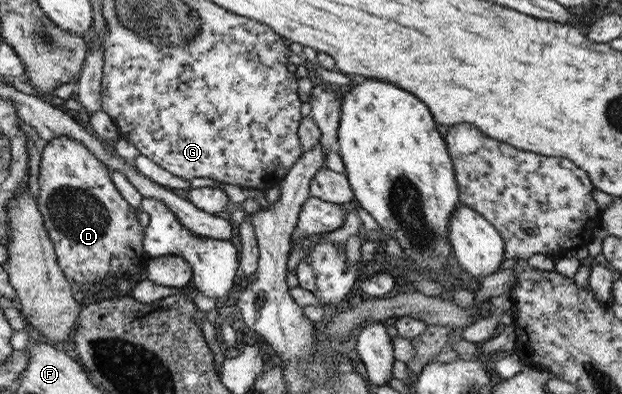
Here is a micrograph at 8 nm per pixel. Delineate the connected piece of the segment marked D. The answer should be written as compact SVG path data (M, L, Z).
M58 136L44 147L40 160L39 197L45 228L57 253L58 266L70 283L81 283L87 292L95 293L114 287L119 279L140 281L140 265L146 267L150 255L146 254L145 239L134 208L120 195L108 173L108 167L82 142L70 136Z

